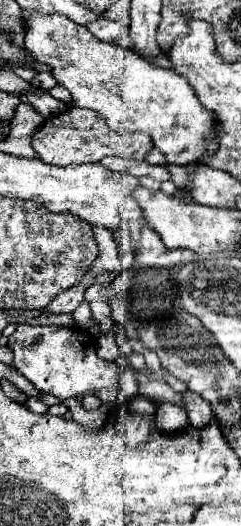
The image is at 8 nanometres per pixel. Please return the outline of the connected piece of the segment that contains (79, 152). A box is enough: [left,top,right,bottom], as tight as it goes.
[31,106,153,166]

